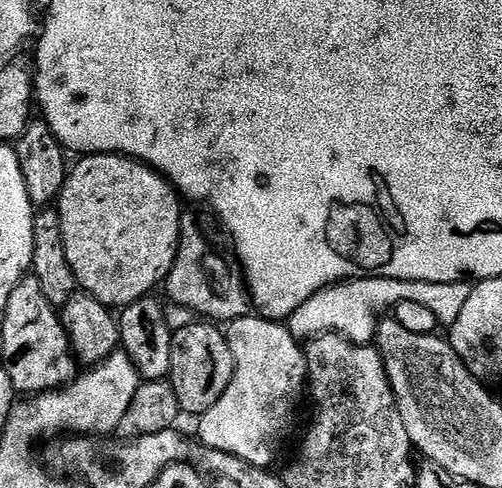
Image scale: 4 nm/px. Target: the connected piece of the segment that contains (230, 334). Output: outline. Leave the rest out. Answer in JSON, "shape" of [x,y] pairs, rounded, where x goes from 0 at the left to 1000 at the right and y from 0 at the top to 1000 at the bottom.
{"shape":[[[506,641],[486,648],[484,654],[460,658],[448,672],[446,684],[462,715],[466,770],[454,797],[446,797],[446,814],[438,814],[438,822],[430,822],[430,830],[422,830],[422,838],[408,842],[392,861],[396,891],[392,898],[400,914],[414,916],[422,924],[468,932],[512,957],[544,959],[546,939],[554,932],[554,914],[560,912],[562,898],[578,875],[578,848],[586,842],[586,824],[592,822],[600,801],[604,807],[614,785],[604,705],[588,695],[576,668],[544,654],[516,650]]]}

